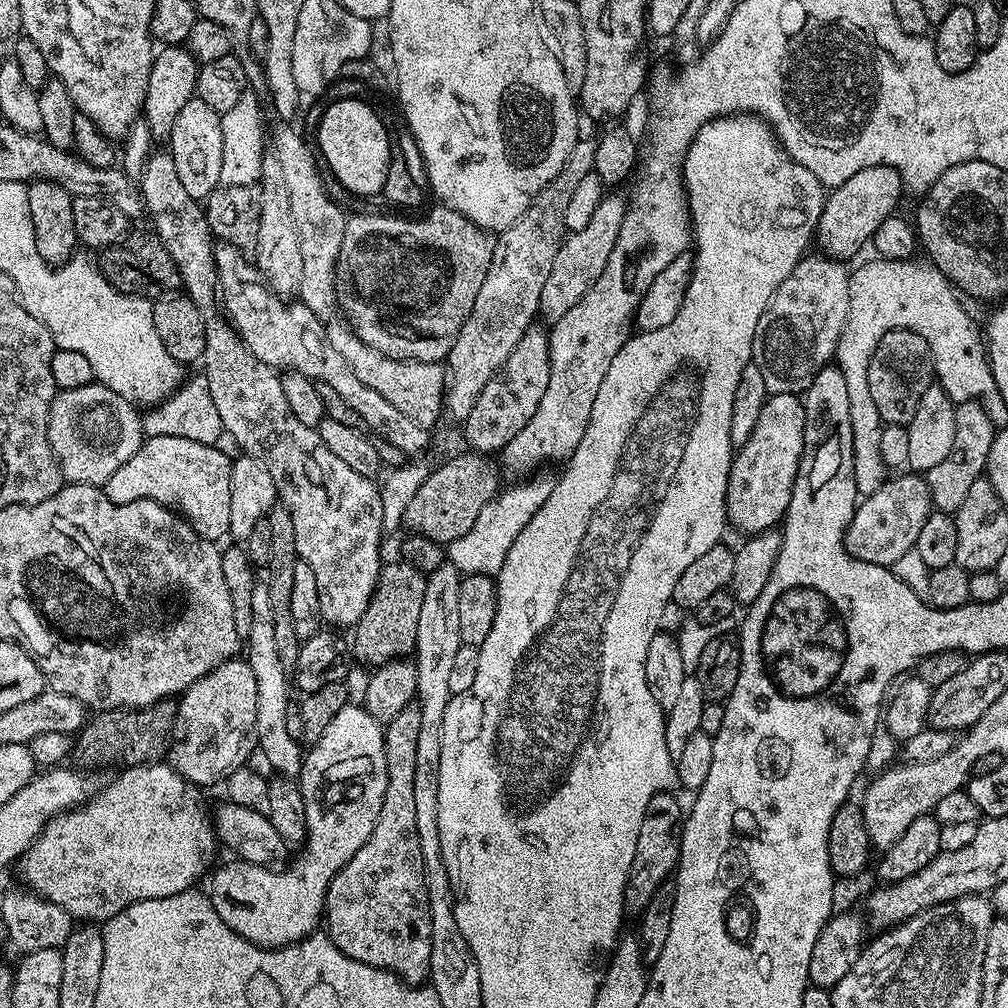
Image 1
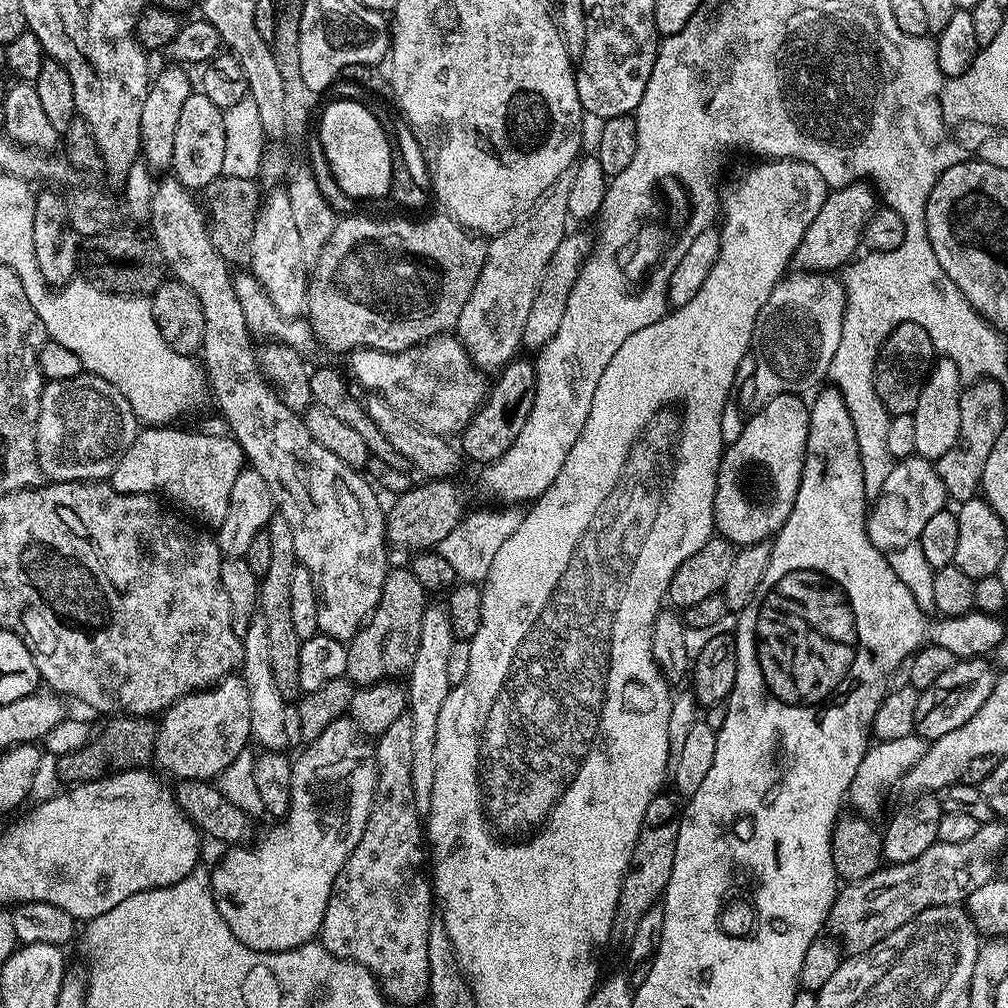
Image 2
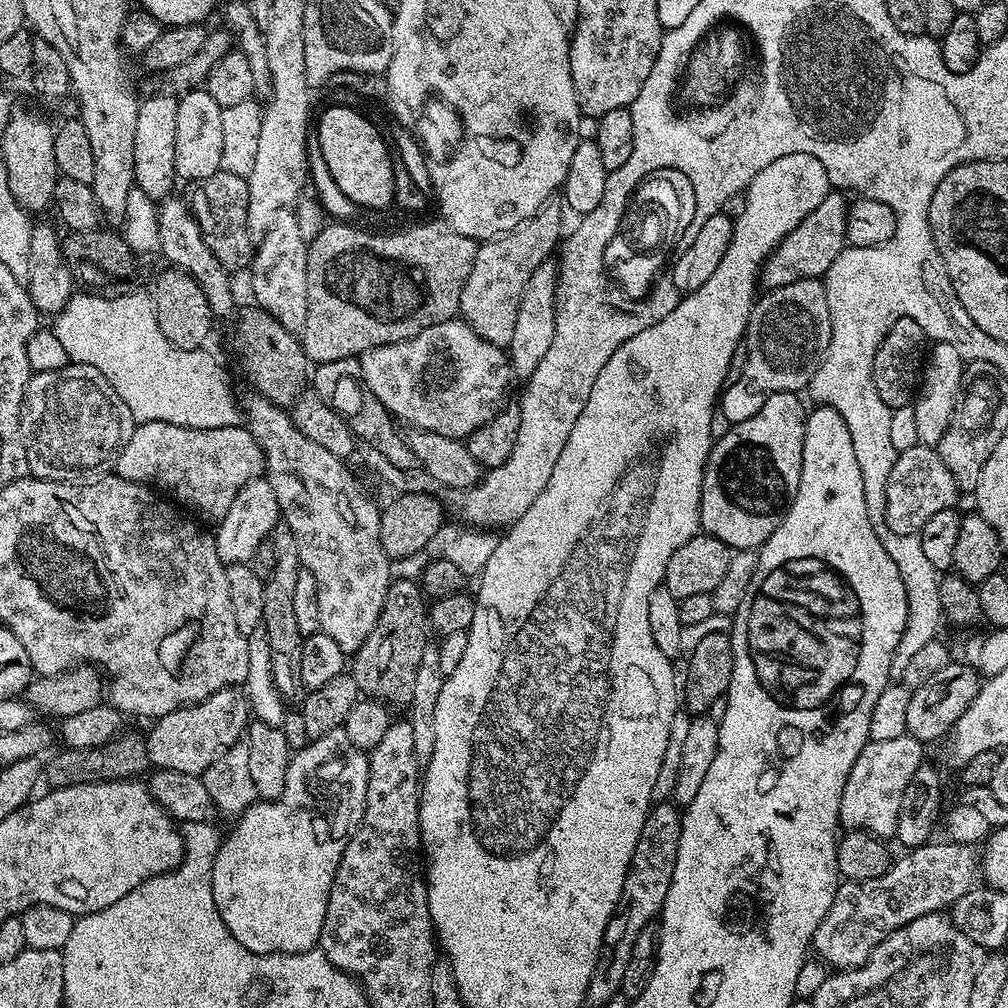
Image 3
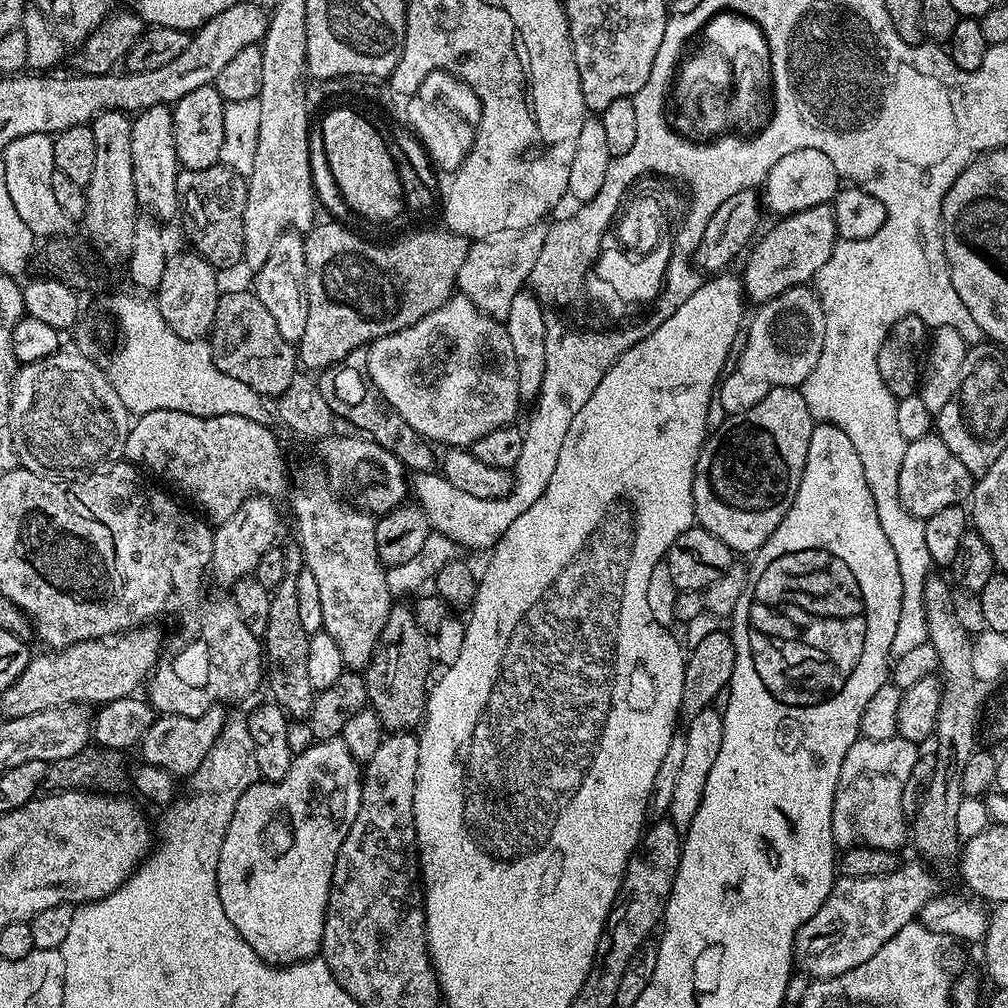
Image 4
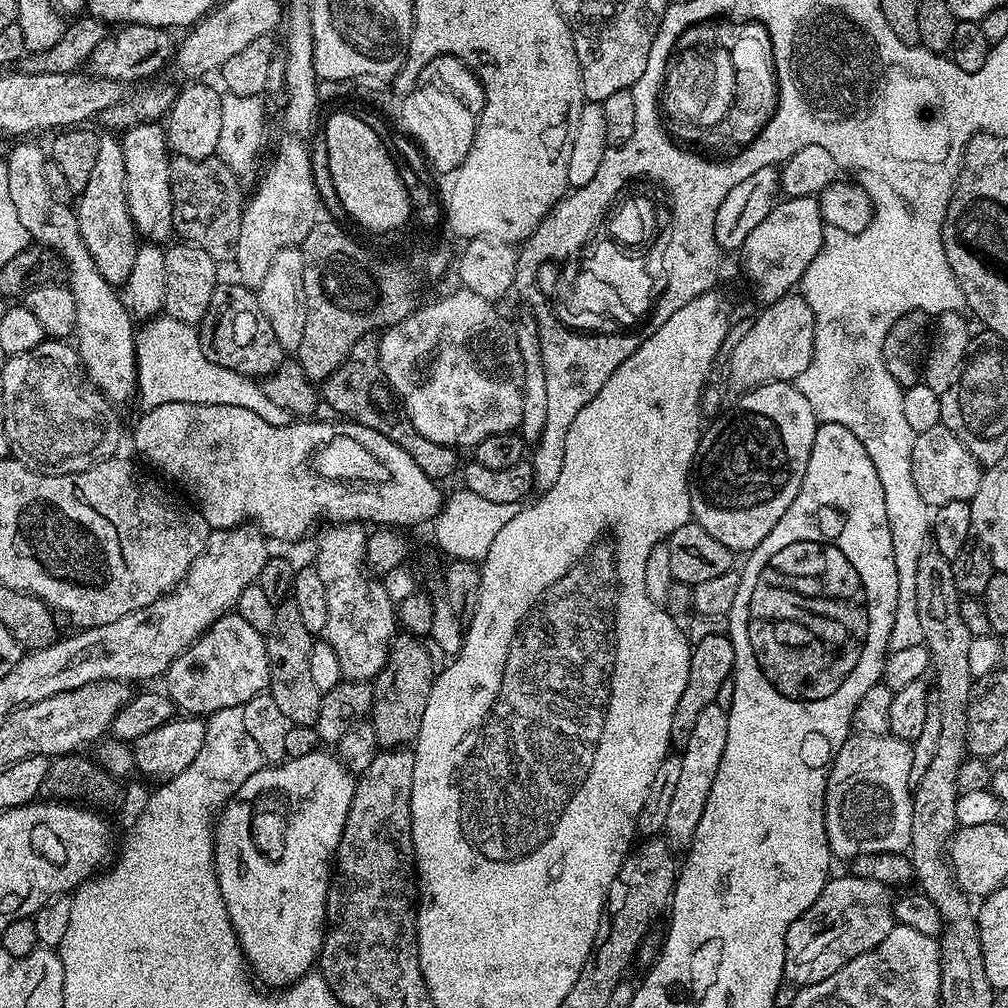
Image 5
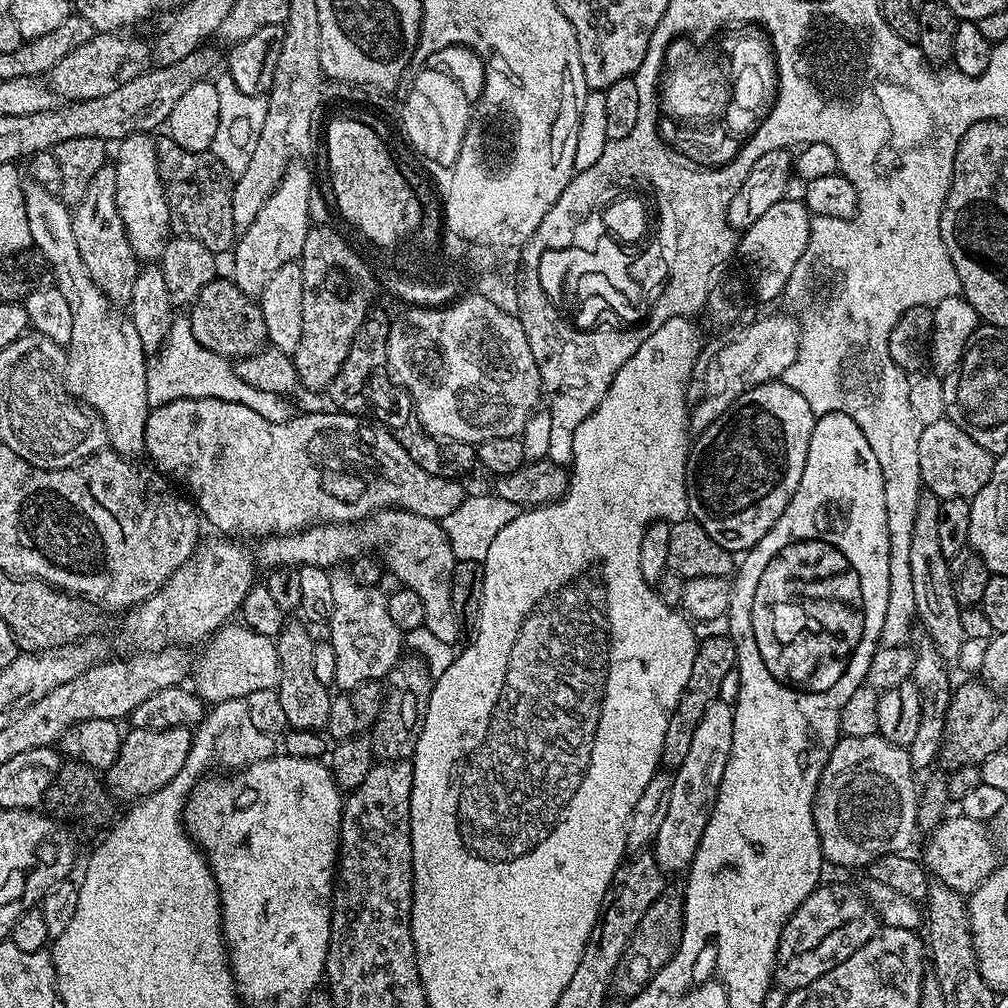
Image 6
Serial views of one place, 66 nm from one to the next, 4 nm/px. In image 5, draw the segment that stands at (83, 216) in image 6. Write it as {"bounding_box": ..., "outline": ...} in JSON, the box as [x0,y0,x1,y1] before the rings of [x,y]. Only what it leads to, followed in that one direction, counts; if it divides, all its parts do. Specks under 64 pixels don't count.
{"bounding_box":[74,134,138,286],"outline":[[[104,134],[100,136],[94,170],[86,182],[86,190],[79,193],[74,211],[78,218],[78,230],[82,230],[82,242],[86,242],[86,250],[90,250],[90,258],[94,258],[94,266],[98,266],[98,274],[102,274],[102,278],[106,278],[106,282],[110,282],[114,286],[122,286],[130,278],[130,269],[134,266],[138,233],[132,225],[130,210],[126,202],[126,158],[122,155],[119,135]]]}

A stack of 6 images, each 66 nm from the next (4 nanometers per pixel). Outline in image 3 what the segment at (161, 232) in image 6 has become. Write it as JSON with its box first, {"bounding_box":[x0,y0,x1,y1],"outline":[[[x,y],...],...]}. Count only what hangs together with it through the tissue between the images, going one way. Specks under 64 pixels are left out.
{"bounding_box":[134,95,178,202],"outline":[[[175,95],[144,96],[138,110],[138,123],[134,134],[135,187],[145,191],[147,197],[163,202],[173,195],[172,187],[178,184],[174,166],[174,137],[178,122],[178,99]]]}

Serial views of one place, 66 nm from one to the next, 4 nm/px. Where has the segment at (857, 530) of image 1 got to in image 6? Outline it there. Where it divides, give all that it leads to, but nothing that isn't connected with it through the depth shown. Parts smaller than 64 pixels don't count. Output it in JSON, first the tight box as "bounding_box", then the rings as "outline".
{"bounding_box":[918,418,993,500],"outline":[[[951,418],[923,425],[918,438],[918,466],[923,487],[941,500],[955,496],[974,497],[992,473],[993,453],[978,446],[970,438],[967,427],[955,424]]]}

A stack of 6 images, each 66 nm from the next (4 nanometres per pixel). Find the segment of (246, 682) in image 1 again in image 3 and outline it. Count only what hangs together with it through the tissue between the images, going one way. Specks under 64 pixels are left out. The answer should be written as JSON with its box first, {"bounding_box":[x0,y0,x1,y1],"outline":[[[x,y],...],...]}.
{"bounding_box":[146,687,249,776],"outline":[[[239,687],[223,688],[202,702],[159,717],[153,723],[156,725],[146,732],[148,763],[157,769],[178,770],[199,776],[245,735],[249,723],[247,695]]]}

